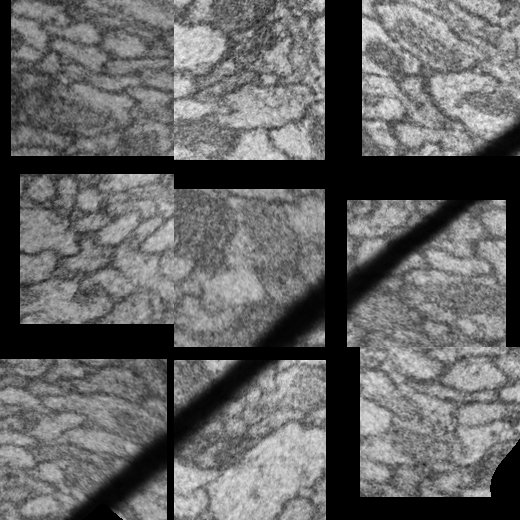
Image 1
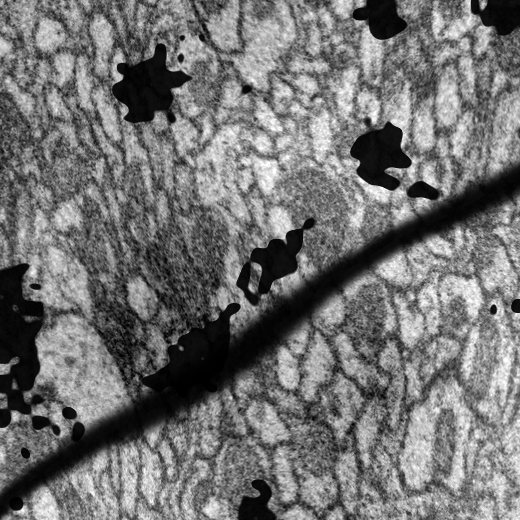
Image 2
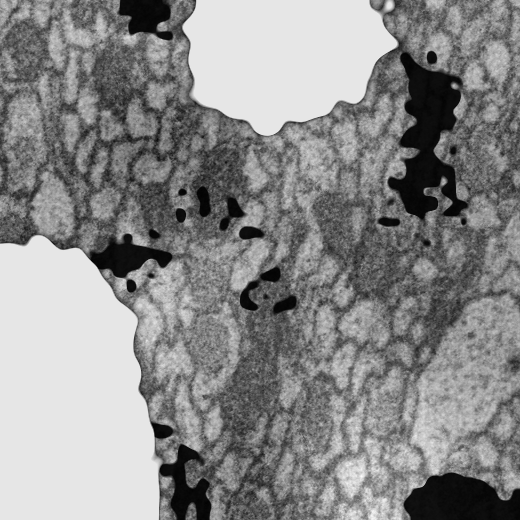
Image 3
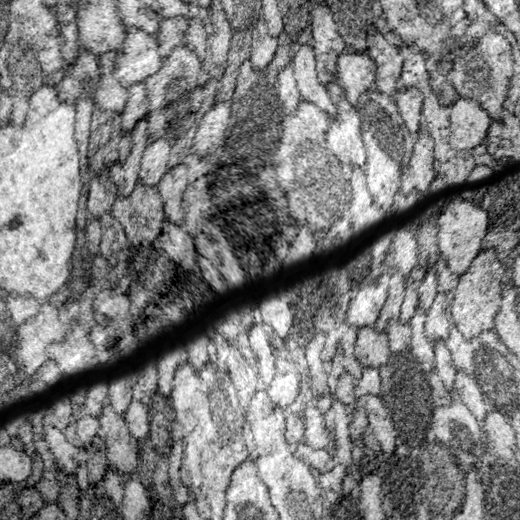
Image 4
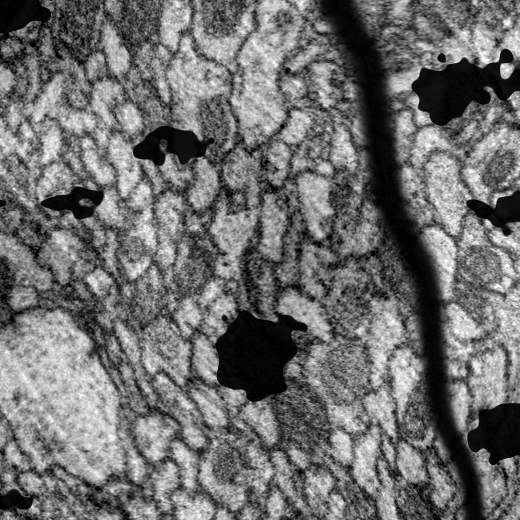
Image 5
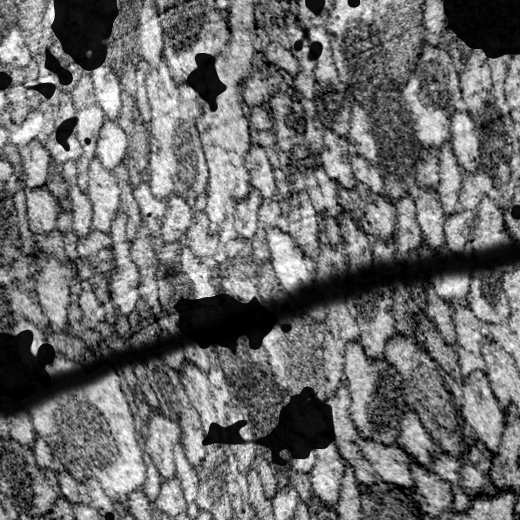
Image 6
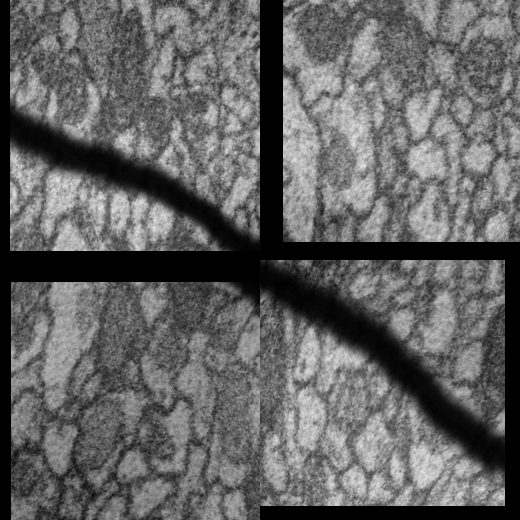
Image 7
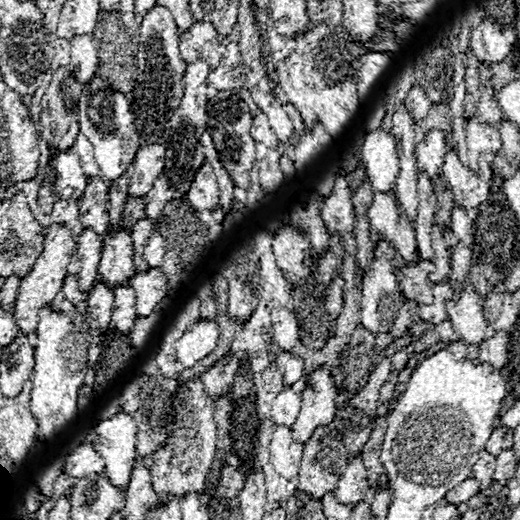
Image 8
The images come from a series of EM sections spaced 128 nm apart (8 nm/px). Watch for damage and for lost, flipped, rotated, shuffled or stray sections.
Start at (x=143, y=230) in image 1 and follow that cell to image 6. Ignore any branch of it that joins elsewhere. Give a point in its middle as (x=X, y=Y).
(x=247, y=214)

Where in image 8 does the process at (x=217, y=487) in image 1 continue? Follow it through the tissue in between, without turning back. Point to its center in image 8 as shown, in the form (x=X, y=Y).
(x=443, y=420)

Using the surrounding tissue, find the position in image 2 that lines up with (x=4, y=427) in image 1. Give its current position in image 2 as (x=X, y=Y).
(x=87, y=39)

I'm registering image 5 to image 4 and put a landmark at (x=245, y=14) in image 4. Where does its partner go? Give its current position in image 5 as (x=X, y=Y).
(x=301, y=499)

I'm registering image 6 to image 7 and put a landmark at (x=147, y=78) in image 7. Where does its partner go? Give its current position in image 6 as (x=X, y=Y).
(x=345, y=87)

